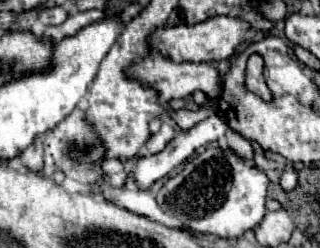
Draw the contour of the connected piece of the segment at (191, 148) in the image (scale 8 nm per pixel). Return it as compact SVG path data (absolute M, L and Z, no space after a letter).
M214 114L214 116L198 122L190 130L178 132L162 152L140 158L136 162L132 176L136 178L140 188L148 188L150 184L154 184L162 176L166 176L170 170L184 164L198 148L222 138L226 134L226 130L228 130L226 122L222 122L222 118L218 118Z

